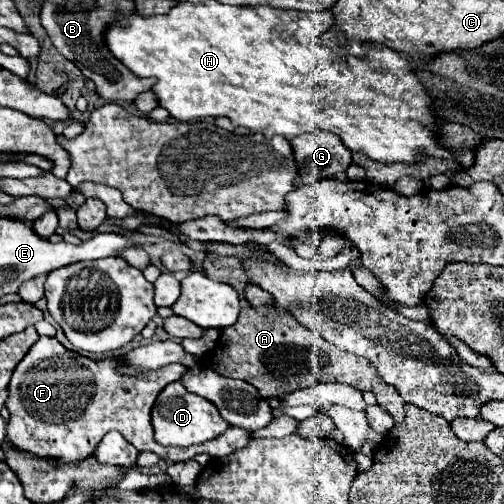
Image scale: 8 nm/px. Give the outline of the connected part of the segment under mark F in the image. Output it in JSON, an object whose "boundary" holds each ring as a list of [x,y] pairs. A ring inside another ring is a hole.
{"boundary":[[[42,336],[12,372],[6,400],[6,408],[10,410],[6,438],[22,452],[64,464],[90,458],[102,436],[110,430],[118,430],[138,452],[154,452],[158,458],[168,462],[186,462],[202,452],[212,458],[222,458],[248,444],[250,434],[228,428],[220,438],[200,446],[190,446],[188,450],[160,446],[154,440],[150,410],[162,388],[180,380],[188,368],[182,364],[168,364],[158,370],[144,370],[136,376],[124,374],[124,370],[126,362],[120,356],[92,360],[64,348],[56,338]]]}

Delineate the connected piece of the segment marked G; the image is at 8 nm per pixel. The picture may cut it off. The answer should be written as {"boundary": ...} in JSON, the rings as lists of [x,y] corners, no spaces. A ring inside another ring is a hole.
{"boundary":[[[312,132],[296,136],[292,142],[296,162],[300,164],[300,176],[296,186],[306,186],[324,178],[332,178],[338,172],[346,172],[352,164],[350,150],[330,132]]]}

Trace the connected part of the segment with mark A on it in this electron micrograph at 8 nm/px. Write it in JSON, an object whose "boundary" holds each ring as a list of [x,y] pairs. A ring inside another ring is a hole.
{"boundary":[[[244,308],[236,324],[220,330],[216,348],[200,358],[200,366],[224,374],[226,378],[240,378],[250,382],[258,388],[262,398],[276,398],[300,388],[314,386],[318,382],[342,382],[362,392],[374,392],[378,404],[392,414],[396,424],[400,424],[406,416],[406,402],[400,392],[394,386],[384,384],[376,368],[366,358],[336,348],[318,332],[300,324],[296,318],[276,310]]]}

